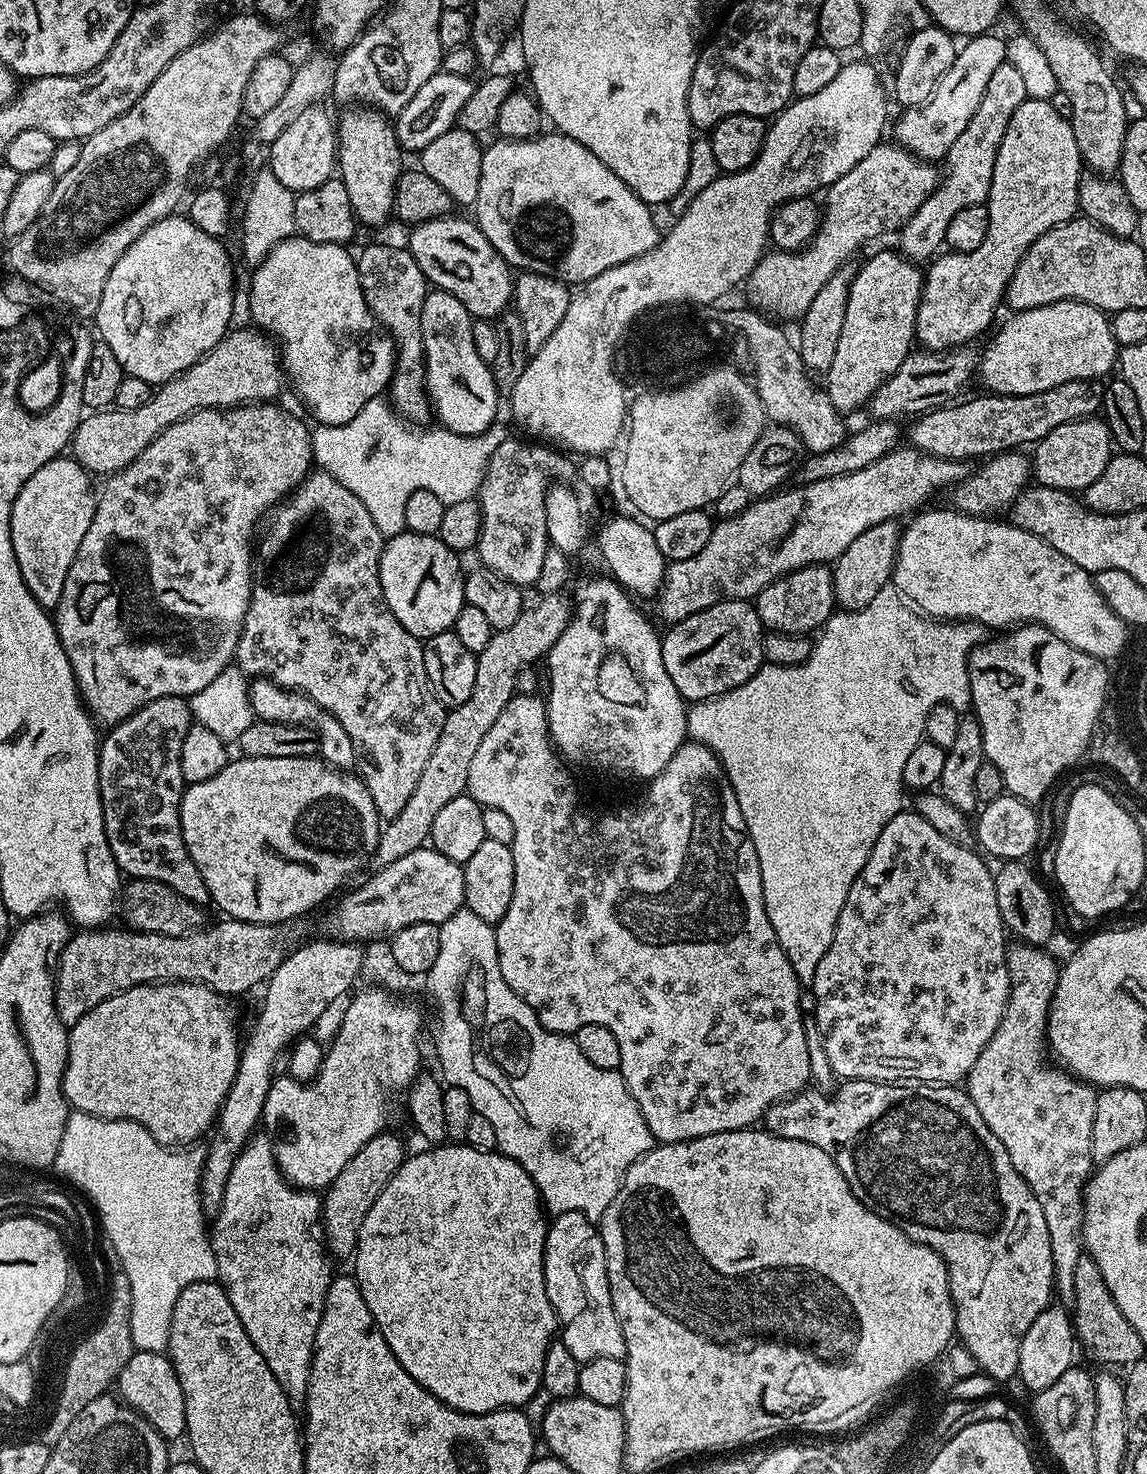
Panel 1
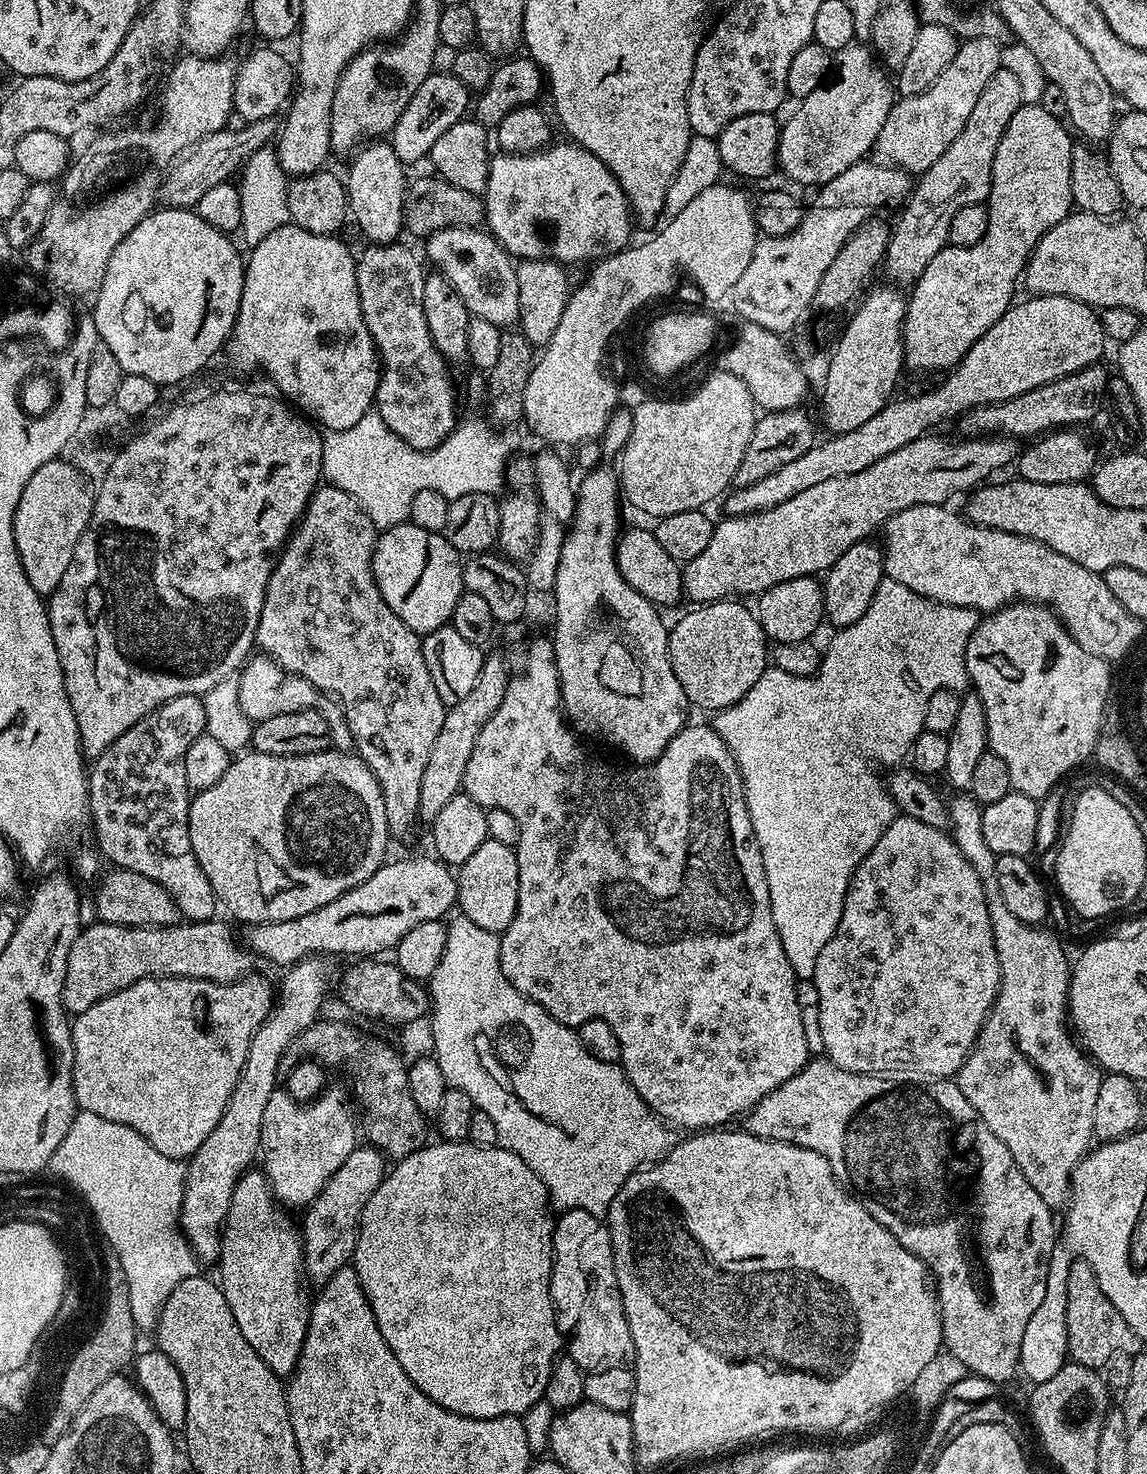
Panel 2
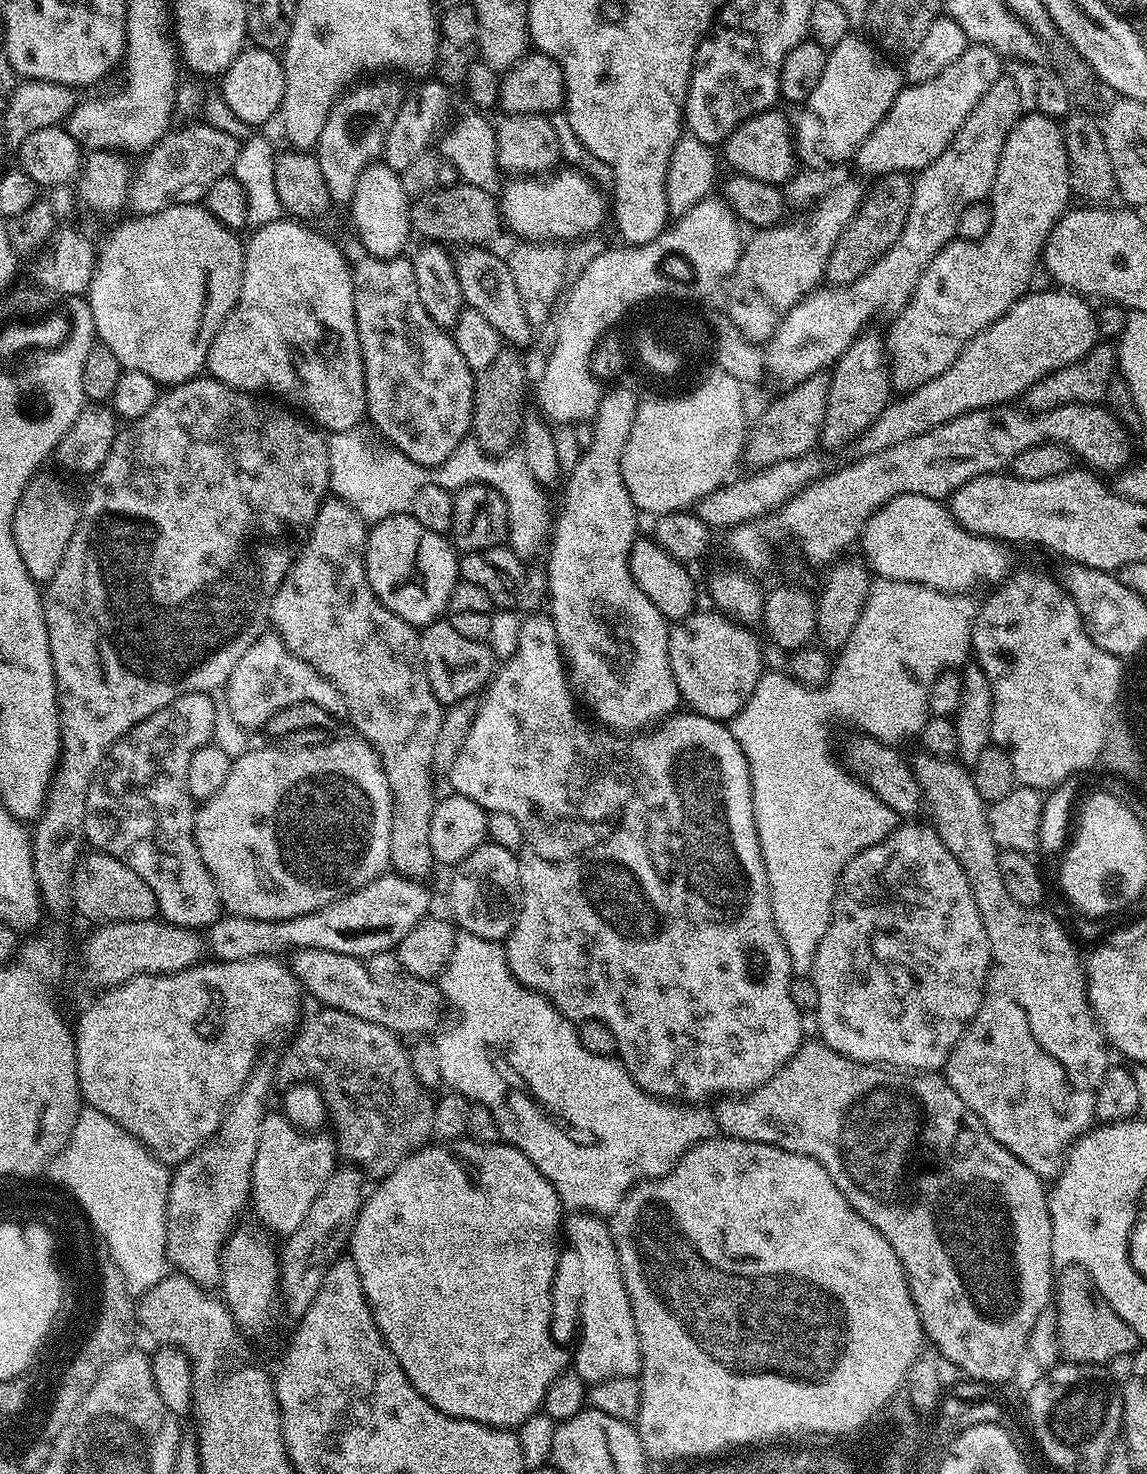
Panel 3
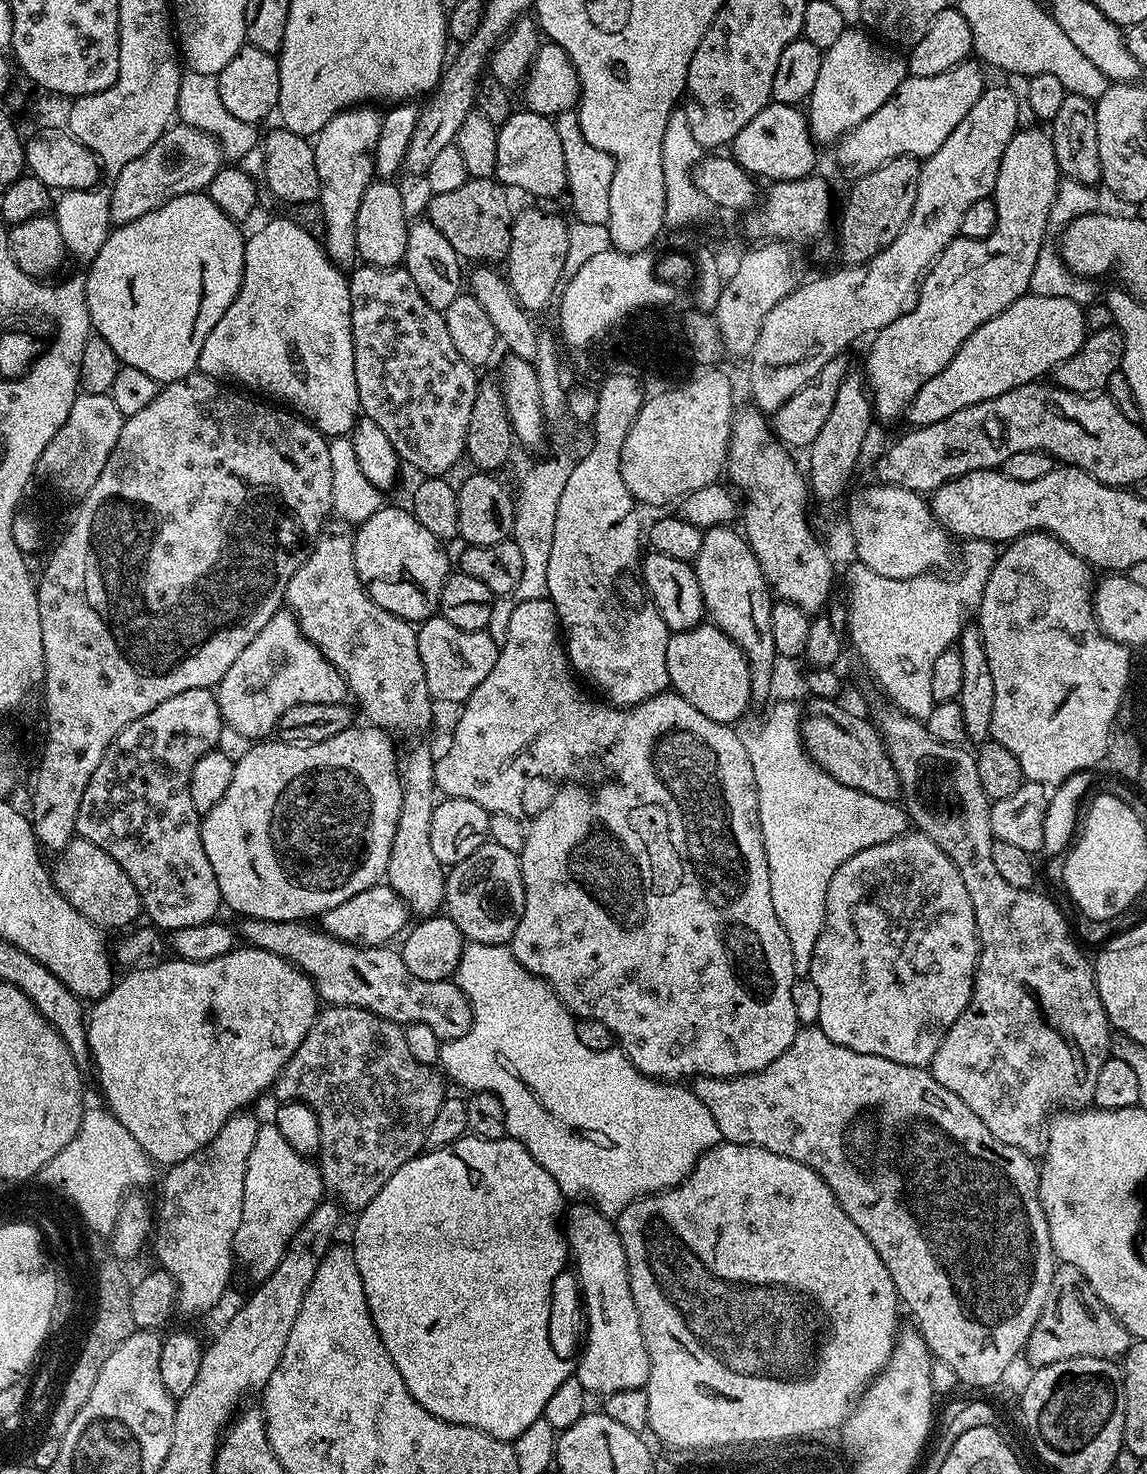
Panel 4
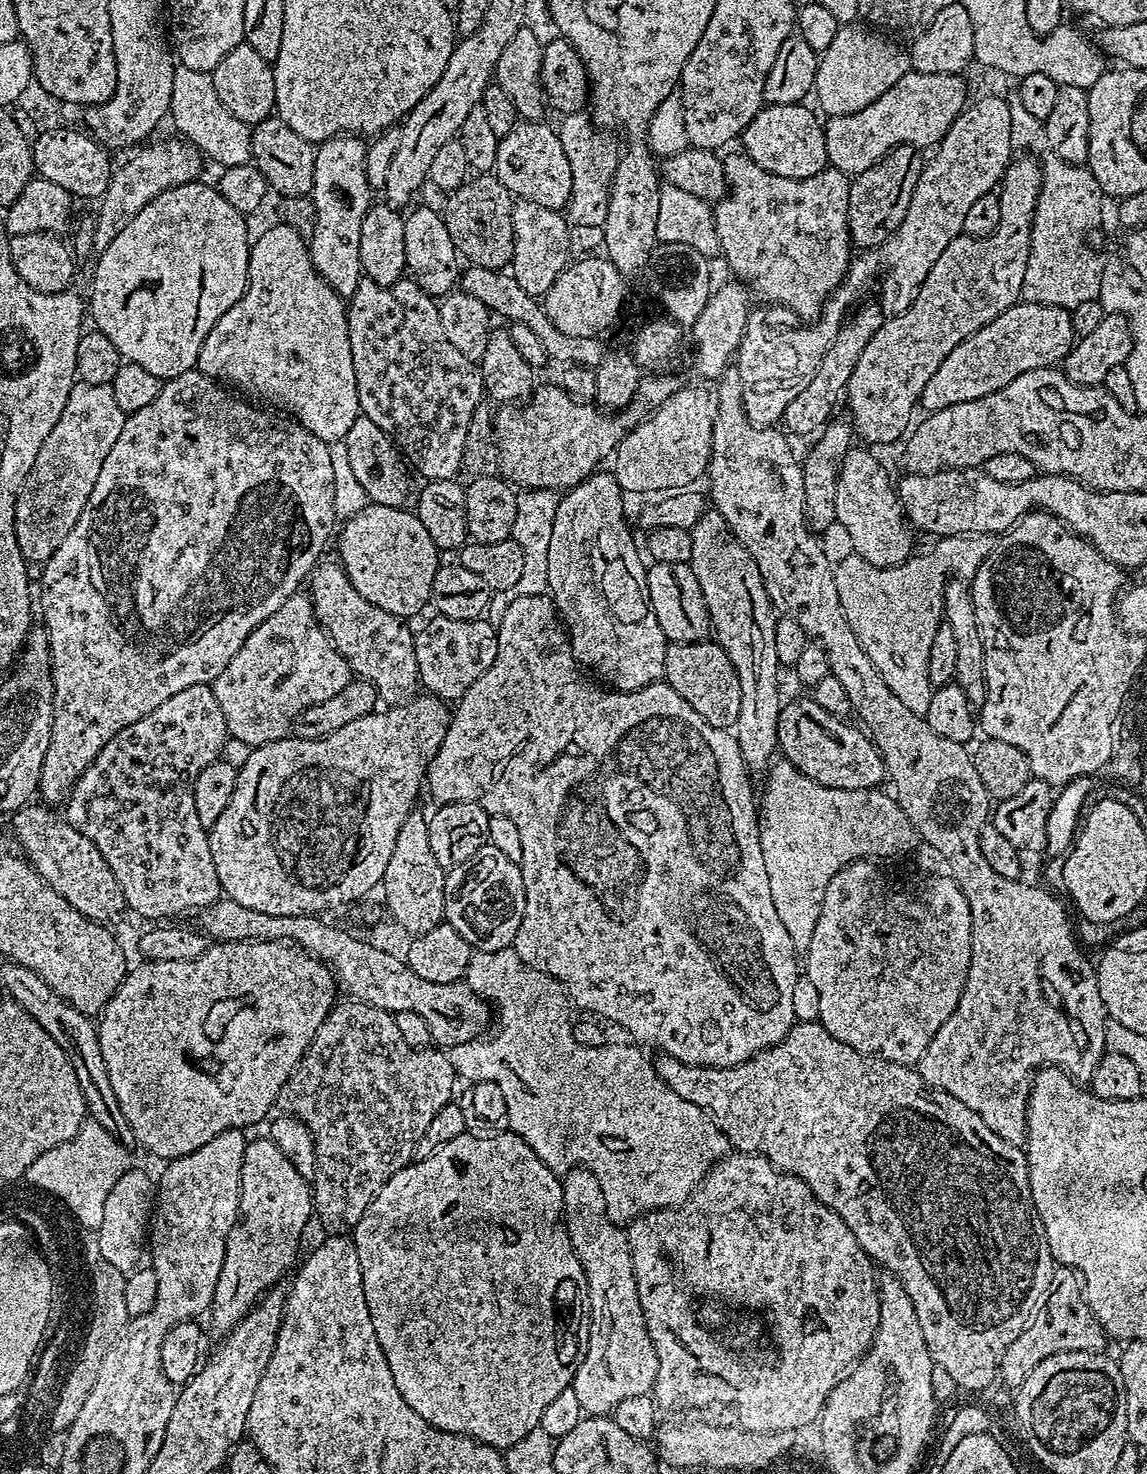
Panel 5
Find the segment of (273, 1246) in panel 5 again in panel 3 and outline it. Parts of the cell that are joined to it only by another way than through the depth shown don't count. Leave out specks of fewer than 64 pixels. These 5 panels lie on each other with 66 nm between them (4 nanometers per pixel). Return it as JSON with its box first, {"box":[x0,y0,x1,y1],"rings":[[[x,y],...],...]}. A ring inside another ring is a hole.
{"box":[250,1110,338,1238],"rings":[[[280,1110],[265,1115],[258,1134],[258,1154],[254,1154],[250,1193],[250,1208],[256,1211],[259,1227],[286,1238],[302,1226],[306,1210],[322,1194],[322,1186],[326,1186],[338,1167],[336,1141],[326,1133],[324,1130],[304,1132],[294,1127]]]}

